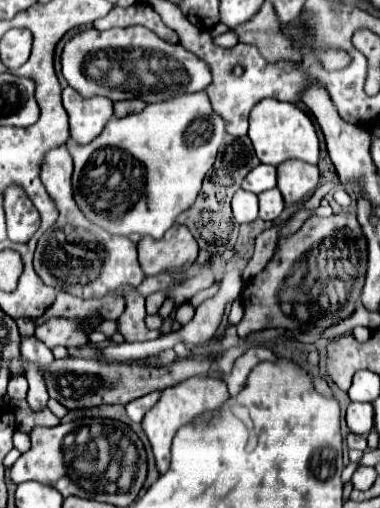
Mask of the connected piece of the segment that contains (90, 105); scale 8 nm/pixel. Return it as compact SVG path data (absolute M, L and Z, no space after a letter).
M63 89L63 107L69 115L71 139L79 145L91 143L113 115L113 101L107 97L83 99L75 89Z

